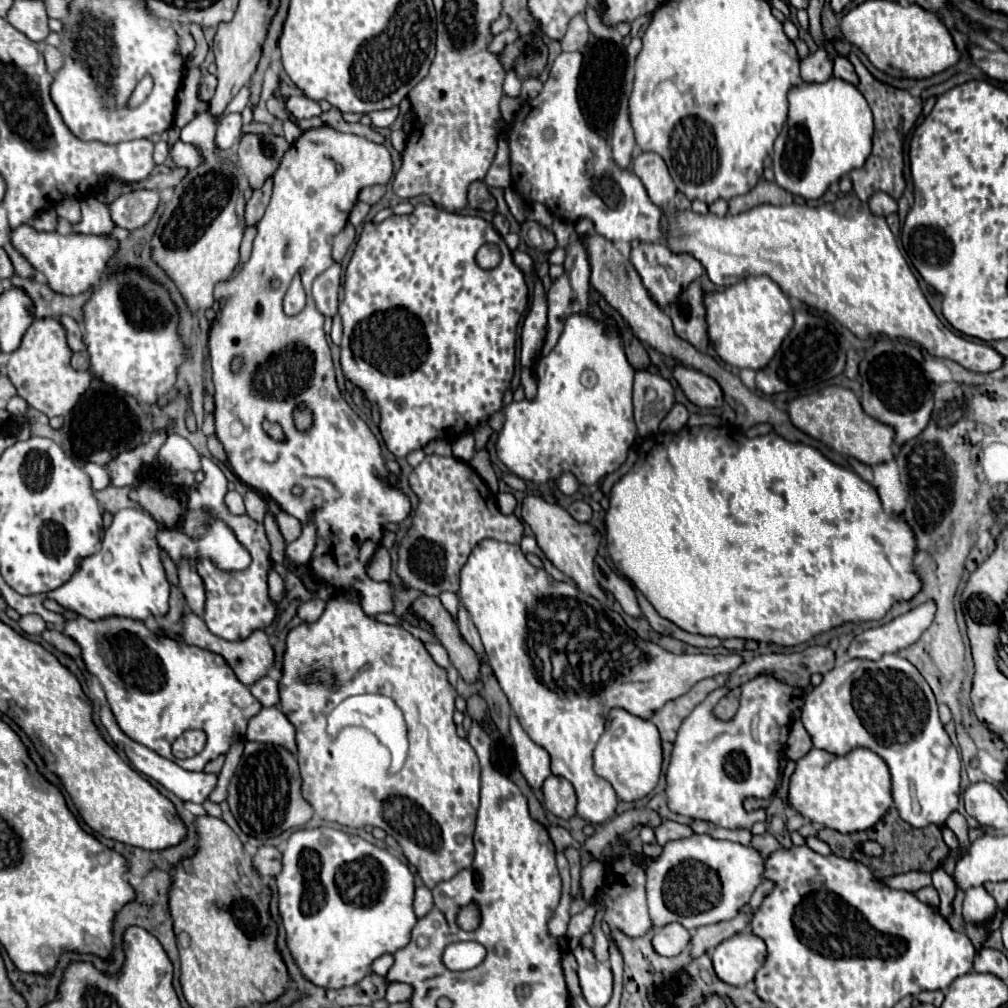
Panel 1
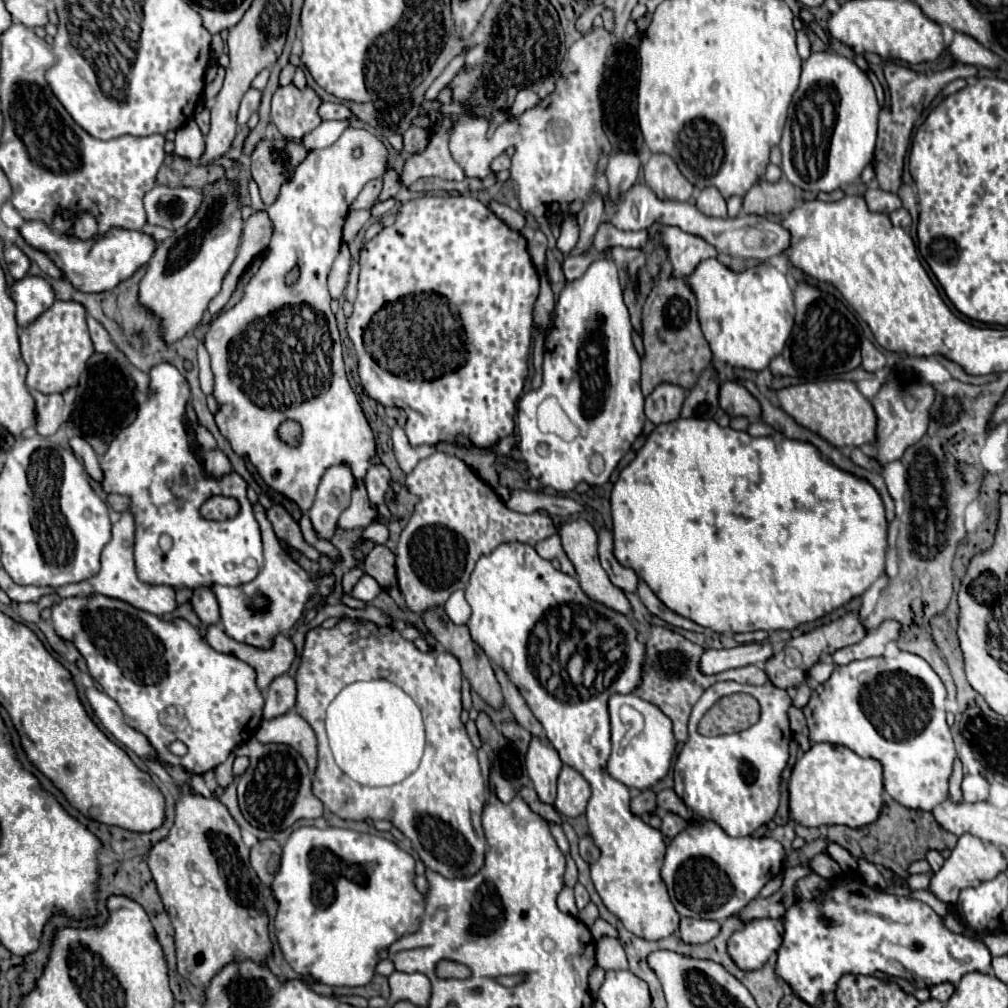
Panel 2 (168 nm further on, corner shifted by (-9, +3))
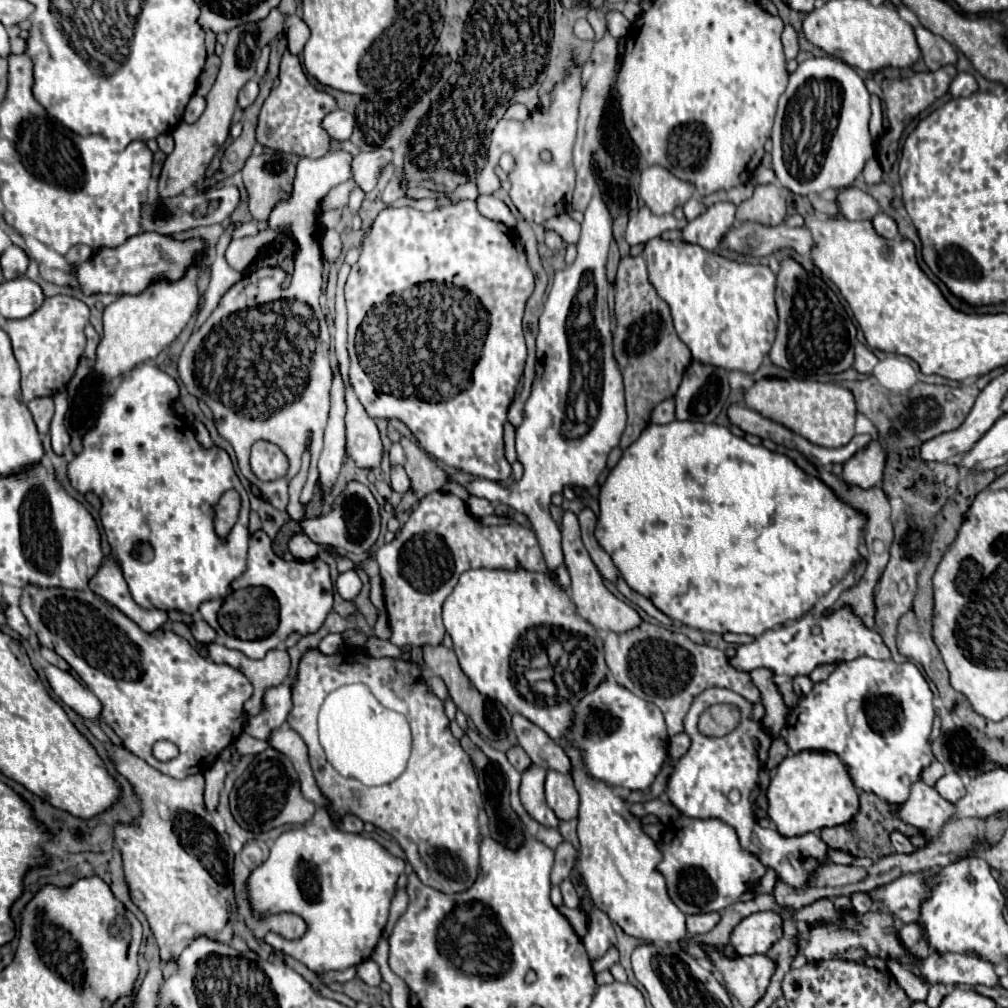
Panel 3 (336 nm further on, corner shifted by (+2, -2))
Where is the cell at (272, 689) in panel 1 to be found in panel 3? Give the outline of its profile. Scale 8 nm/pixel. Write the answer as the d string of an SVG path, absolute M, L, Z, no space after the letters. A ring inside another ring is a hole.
M292 682L270 688L264 694L264 710L258 716L248 718L246 732L256 740L270 740L270 734L278 730L292 708Z

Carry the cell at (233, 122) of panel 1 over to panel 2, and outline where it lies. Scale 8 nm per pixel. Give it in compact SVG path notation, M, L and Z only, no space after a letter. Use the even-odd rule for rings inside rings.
M249 89L241 101L241 107L239 107L239 113L237 113L237 125L245 125L251 117L253 111L257 111L259 107L259 101L261 101L261 91L257 89Z

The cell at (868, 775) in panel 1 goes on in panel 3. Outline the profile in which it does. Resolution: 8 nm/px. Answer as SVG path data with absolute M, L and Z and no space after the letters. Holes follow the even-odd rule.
M804 750L786 756L770 780L766 798L768 818L786 838L846 824L858 812L858 792L854 788L854 782L850 782L846 766L842 766L840 758L830 752Z

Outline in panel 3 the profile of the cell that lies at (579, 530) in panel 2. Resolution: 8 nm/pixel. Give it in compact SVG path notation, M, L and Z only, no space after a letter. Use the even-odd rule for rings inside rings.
M566 512L564 514L564 520L562 520L562 550L564 550L564 560L566 560L566 568L572 576L572 584L568 588L568 594L570 594L570 600L574 602L576 606L576 612L586 620L590 622L596 630L604 630L604 632L628 632L628 630L634 630L642 624L642 618L640 614L628 606L626 602L618 600L602 582L602 576L598 572L598 568L594 566L594 562L590 560L586 548L582 546L582 540L580 540L580 526L578 526L578 518L574 512Z

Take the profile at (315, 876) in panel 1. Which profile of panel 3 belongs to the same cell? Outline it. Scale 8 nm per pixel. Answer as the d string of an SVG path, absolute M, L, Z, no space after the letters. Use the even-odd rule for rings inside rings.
M318 808L310 822L286 830L270 848L270 856L246 880L248 904L254 916L264 918L294 912L308 924L300 940L266 938L276 950L300 960L316 974L346 970L370 958L388 922L390 902L404 862L376 840L348 834L334 826L330 814Z

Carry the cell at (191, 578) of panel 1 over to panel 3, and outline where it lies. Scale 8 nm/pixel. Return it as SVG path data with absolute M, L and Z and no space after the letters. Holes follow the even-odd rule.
M196 620L196 622L192 624L192 634L194 634L194 638L196 638L198 642L202 642L204 646L208 646L208 644L212 644L212 642L216 640L214 630L212 630L210 626L206 626L206 622L202 622L202 620Z

